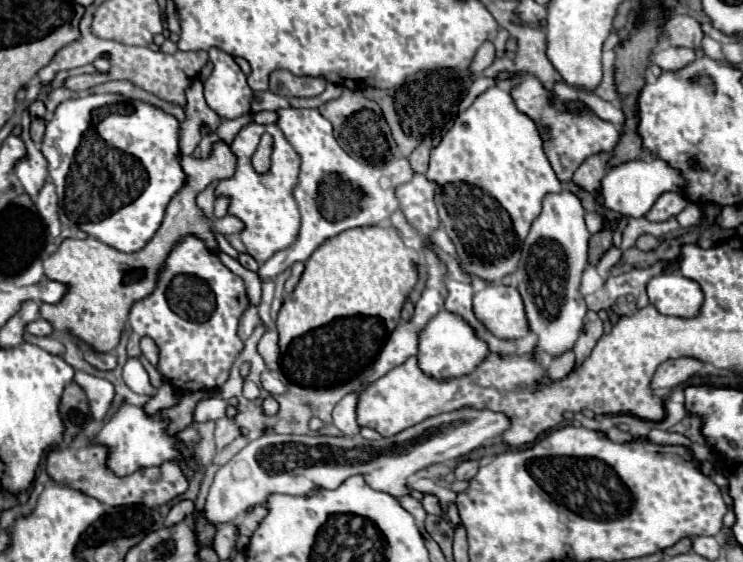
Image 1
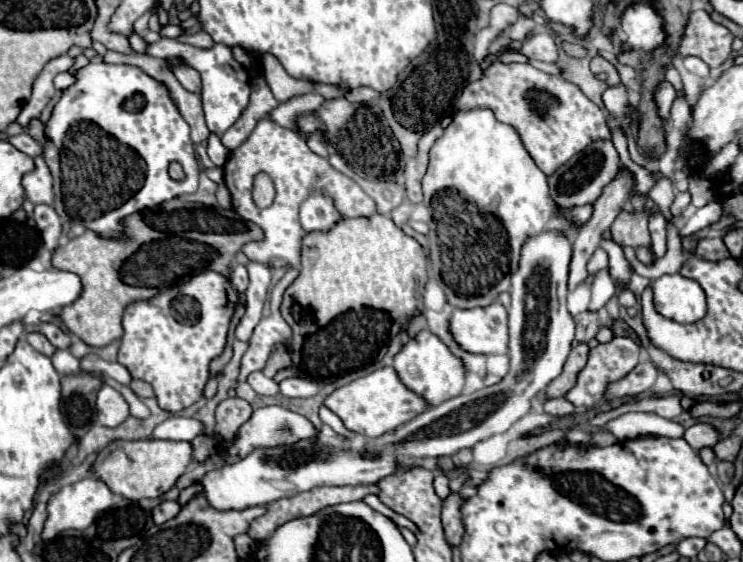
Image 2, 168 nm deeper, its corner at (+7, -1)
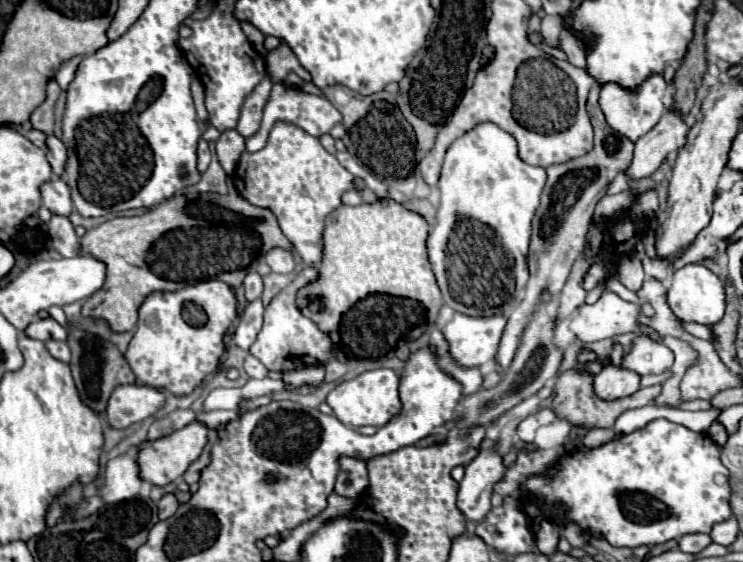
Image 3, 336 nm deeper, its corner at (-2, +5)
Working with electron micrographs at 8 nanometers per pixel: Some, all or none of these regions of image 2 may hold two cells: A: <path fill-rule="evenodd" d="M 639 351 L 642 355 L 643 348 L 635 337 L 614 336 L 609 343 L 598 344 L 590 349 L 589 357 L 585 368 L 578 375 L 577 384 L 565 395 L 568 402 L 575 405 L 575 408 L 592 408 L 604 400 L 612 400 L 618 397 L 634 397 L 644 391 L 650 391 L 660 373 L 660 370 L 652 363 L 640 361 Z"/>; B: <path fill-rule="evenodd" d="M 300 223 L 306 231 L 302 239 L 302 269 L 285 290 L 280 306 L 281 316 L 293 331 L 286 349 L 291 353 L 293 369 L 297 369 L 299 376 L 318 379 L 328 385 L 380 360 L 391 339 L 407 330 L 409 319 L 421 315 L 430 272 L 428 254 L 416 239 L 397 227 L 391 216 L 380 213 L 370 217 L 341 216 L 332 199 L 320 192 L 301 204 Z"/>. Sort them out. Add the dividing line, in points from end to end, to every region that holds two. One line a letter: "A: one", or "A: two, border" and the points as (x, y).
A: two, border (639, 360), (631, 370), (605, 387), (604, 399)
B: two, border (341, 216), (325, 231), (311, 230), (306, 233)

